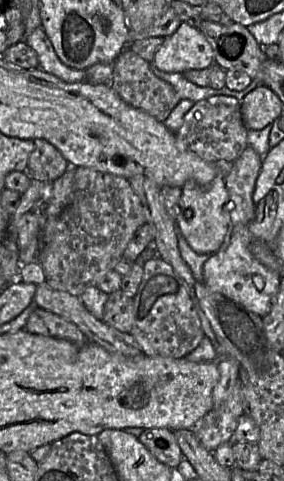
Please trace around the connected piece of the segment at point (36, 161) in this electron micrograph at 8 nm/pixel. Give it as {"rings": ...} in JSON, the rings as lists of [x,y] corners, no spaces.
{"rings":[[[43,139],[34,140],[34,150],[29,156],[27,170],[31,179],[50,185],[67,168],[68,162],[55,146]]]}

